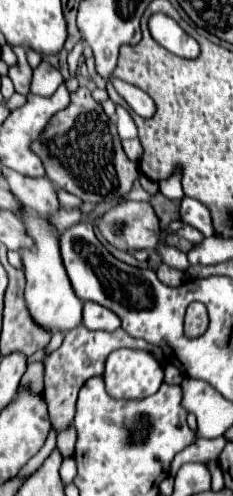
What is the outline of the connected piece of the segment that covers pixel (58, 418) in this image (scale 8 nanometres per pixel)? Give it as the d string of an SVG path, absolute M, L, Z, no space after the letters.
M82 325L66 333L62 345L44 359L44 395L48 403L48 413L56 431L62 431L72 423L72 417L76 413L76 397L80 387L86 383L86 379L94 375L102 375L106 357L112 351L124 349L124 347L146 351L152 357L156 357L156 361L164 361L164 353L160 347L150 345L142 339L134 339L128 333L124 333L124 329L116 329L114 333L100 333L100 331L88 331Z

